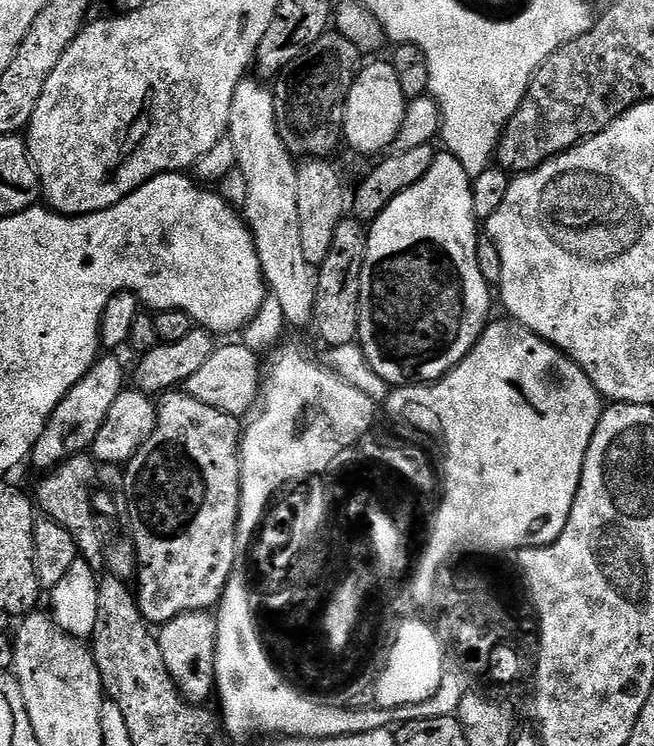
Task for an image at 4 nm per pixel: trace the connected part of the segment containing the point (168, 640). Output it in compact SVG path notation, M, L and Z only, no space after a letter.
M208 610L178 614L178 618L170 618L170 622L159 625L156 641L162 650L166 668L184 699L192 704L207 705L216 691L218 628L215 615Z

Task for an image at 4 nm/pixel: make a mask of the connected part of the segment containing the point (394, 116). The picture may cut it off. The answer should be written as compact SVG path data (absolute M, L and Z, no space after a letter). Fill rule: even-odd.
M384 59L376 60L373 64L365 63L356 75L354 86L350 86L350 94L346 98L346 114L342 129L346 144L364 156L372 156L375 152L383 153L391 149L402 130L408 102L402 94L398 74L394 74L391 62ZM383 148L388 149L383 150Z

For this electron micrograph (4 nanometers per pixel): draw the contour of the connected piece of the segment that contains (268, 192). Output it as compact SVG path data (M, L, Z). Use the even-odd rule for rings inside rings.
M245 78L238 86L238 90L234 90L234 102L232 103L232 110L230 112L230 122L228 124L227 139L232 140L232 152L236 155L235 167L242 174L242 178L246 178L246 198L242 205L242 215L252 230L252 241L256 244L258 250L258 262L260 269L264 271L265 285L270 289L270 294L274 298L278 298L278 306L282 306L282 314L285 321L289 325L292 324L296 328L309 327L312 324L312 311L314 310L314 302L316 301L316 277L317 273L314 271L313 265L306 262L306 254L302 254L302 229L298 227L298 174L296 173L297 161L294 159L288 147L282 142L282 138L278 134L278 122L276 121L276 94L271 87L268 88L259 79L252 80L253 78Z

